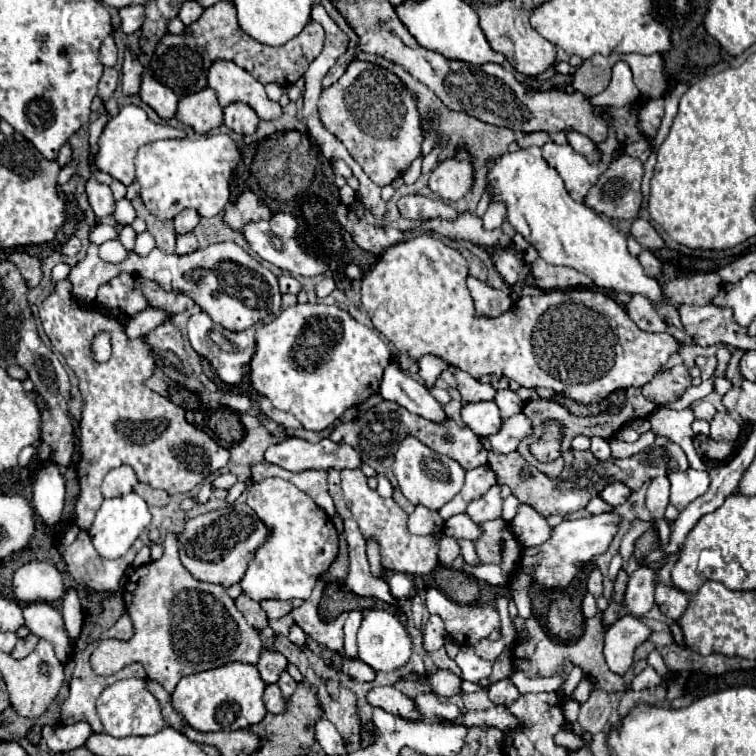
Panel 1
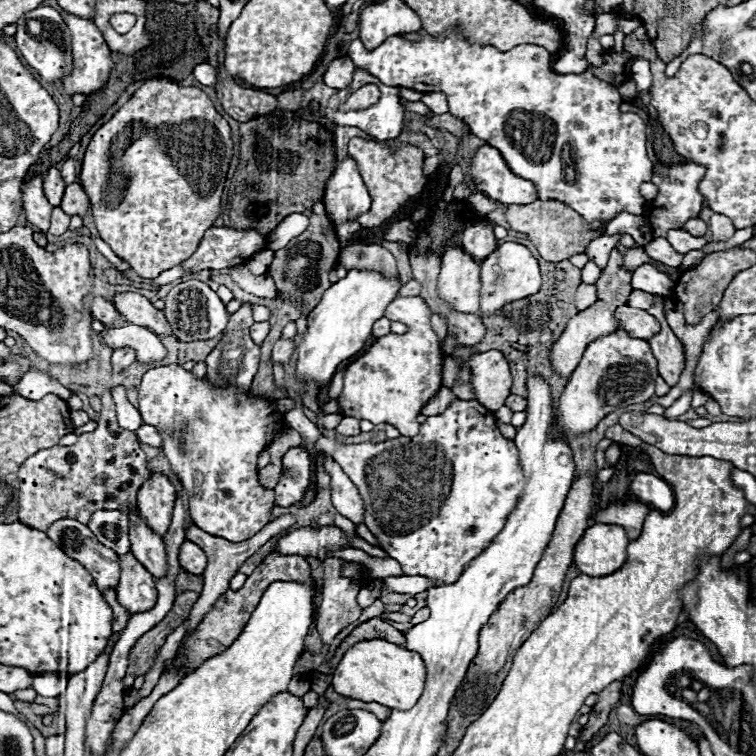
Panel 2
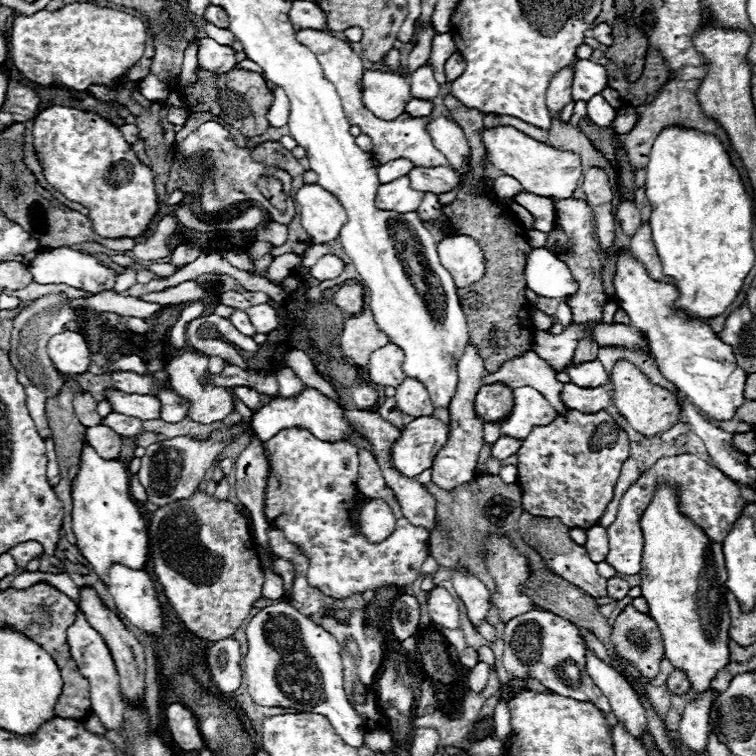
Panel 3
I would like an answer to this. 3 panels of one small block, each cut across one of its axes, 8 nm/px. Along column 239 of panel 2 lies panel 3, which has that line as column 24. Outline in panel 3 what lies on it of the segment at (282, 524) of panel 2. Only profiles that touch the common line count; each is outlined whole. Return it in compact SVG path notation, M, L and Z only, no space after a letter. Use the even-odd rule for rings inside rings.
M22 542L22 544L14 546L10 550L10 554L12 554L12 558L16 558L16 566L18 568L26 568L30 560L34 560L34 558L44 554L44 548L38 542Z

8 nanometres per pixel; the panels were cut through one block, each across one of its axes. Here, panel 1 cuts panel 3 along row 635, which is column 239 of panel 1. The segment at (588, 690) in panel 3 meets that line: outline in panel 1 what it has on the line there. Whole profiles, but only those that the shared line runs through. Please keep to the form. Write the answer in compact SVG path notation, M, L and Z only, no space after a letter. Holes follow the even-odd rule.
M234 502L230 508L206 512L186 522L184 530L178 536L180 562L196 580L228 588L242 580L250 558L254 556L256 548L266 540L266 536L268 530L258 520L254 510L244 502Z

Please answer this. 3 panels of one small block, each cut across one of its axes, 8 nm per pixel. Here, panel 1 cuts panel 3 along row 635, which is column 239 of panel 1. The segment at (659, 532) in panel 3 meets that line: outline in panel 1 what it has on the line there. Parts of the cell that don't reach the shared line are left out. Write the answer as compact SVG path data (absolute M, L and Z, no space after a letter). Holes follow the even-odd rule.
M230 662L212 670L204 670L198 674L184 676L176 690L172 692L172 704L178 712L184 714L186 722L200 732L214 732L214 730L240 730L252 724L258 724L266 716L264 706L264 680L258 674L254 664L244 662Z

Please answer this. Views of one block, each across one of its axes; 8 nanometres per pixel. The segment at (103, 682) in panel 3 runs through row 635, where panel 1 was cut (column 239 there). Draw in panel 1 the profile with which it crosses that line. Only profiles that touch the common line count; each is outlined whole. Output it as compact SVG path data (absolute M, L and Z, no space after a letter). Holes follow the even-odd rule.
M214 60L208 72L208 86L216 90L220 106L240 100L252 106L264 120L274 120L283 114L278 102L268 100L264 86L230 60Z

